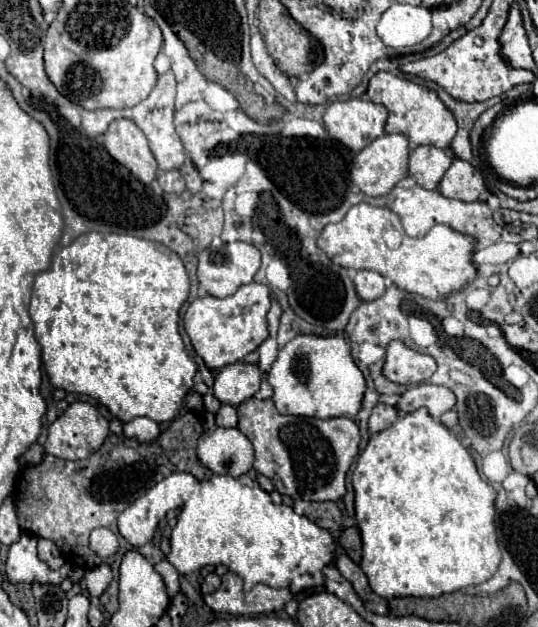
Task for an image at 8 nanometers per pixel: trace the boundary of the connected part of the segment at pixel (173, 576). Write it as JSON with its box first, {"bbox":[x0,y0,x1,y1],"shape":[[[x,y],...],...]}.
{"bbox":[154,559,180,599],"shape":[[[166,559],[160,561],[160,563],[156,563],[156,565],[154,565],[154,571],[162,575],[162,579],[164,579],[164,583],[166,583],[168,597],[174,599],[174,597],[178,595],[178,591],[180,591],[180,587],[178,587],[178,571],[176,571]]]}

